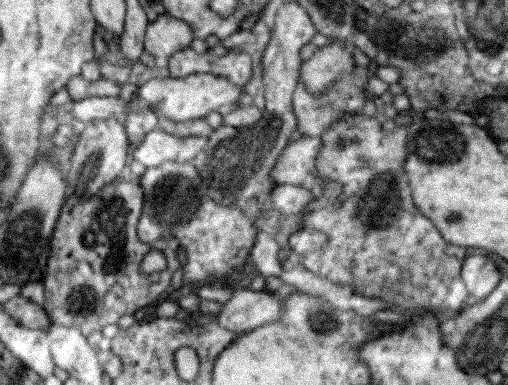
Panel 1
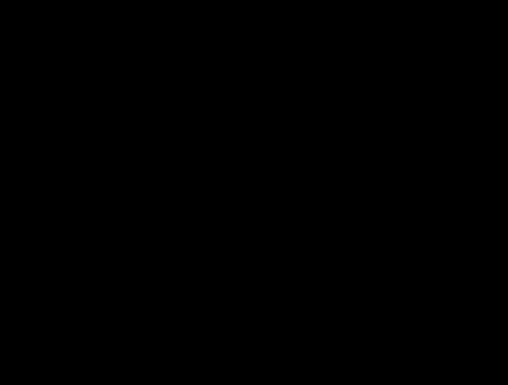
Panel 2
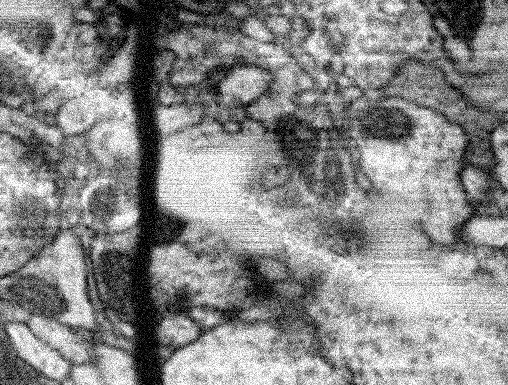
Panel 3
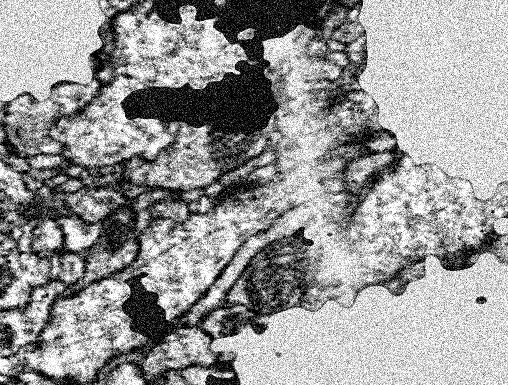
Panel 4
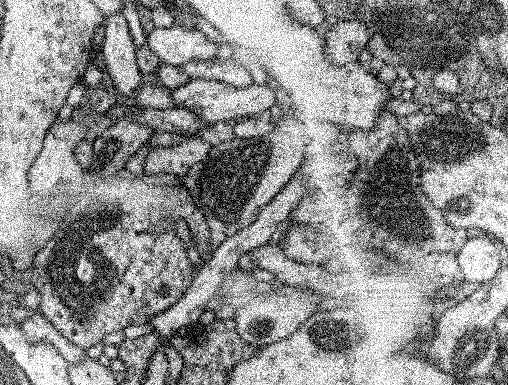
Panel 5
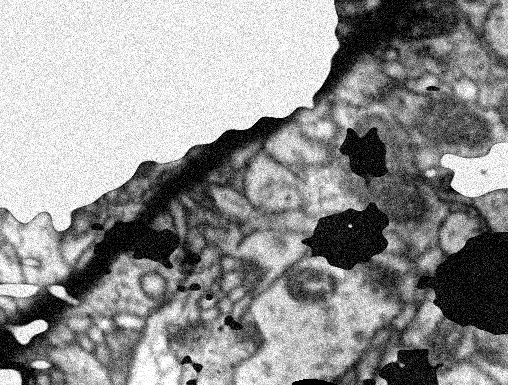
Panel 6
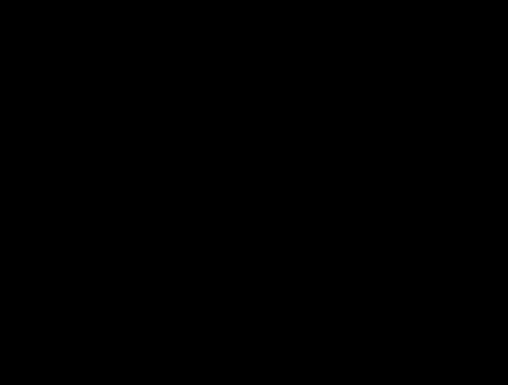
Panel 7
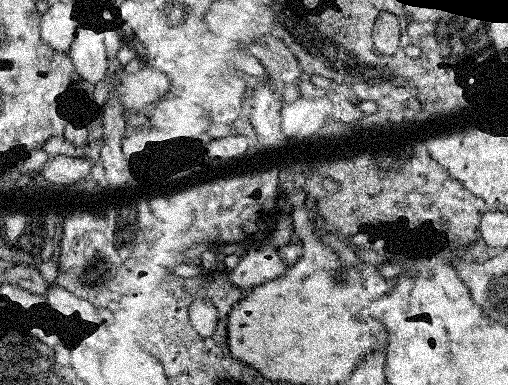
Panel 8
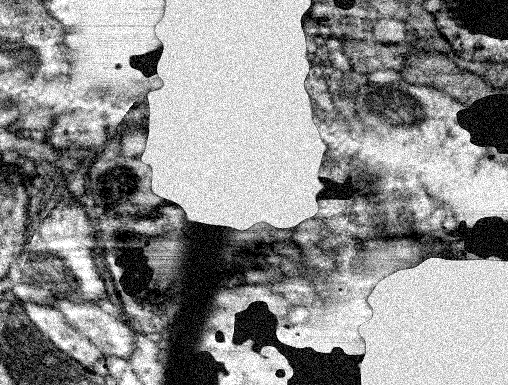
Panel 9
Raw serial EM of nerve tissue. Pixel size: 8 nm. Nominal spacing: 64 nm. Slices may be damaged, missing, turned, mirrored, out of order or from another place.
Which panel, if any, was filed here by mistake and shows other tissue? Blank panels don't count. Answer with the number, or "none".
4

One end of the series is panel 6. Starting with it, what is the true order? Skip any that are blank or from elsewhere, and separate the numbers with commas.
6, 5, 1, 8, 9, 3

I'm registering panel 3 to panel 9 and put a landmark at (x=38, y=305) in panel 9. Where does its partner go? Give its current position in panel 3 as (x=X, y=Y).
(x=23, y=322)

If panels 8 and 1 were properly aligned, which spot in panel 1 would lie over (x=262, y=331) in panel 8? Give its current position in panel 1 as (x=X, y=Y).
(x=243, y=375)

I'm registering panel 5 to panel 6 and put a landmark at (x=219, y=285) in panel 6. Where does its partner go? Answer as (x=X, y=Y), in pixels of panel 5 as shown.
(x=227, y=288)

